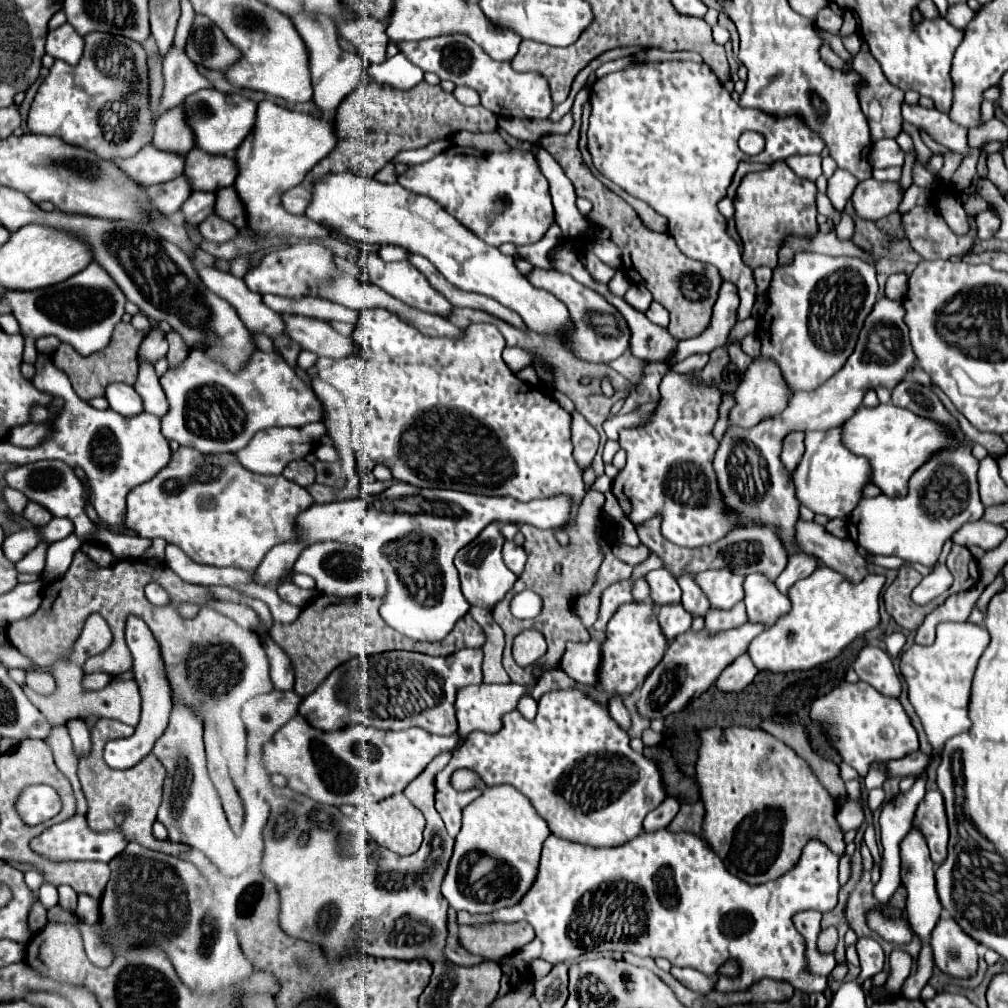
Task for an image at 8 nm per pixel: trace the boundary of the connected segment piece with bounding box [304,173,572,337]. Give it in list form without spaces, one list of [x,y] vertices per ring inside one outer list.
[[[350,173],[326,175],[310,191],[312,203],[304,215],[314,223],[336,229],[336,233],[360,243],[398,245],[410,253],[418,253],[426,257],[452,285],[458,285],[458,289],[494,297],[498,303],[514,309],[524,319],[526,327],[536,333],[562,337],[572,329],[568,309],[562,301],[548,291],[534,289],[528,279],[518,273],[512,257],[486,245],[460,221],[448,215],[434,199],[410,193],[400,183],[386,185]]]

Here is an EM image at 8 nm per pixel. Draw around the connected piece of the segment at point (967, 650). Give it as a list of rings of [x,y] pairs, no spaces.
[[[940,623],[936,627],[936,641],[932,645],[912,645],[902,653],[900,673],[908,685],[908,699],[922,719],[924,731],[936,755],[948,739],[970,729],[968,717],[970,687],[980,655],[988,647],[990,635],[976,623]]]

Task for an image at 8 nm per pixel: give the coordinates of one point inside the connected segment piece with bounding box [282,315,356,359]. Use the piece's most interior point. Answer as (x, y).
(313, 335)

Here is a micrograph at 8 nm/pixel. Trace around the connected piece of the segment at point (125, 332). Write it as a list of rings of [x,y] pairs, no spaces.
[[[120,323],[116,329],[114,329],[114,335],[108,343],[108,347],[104,351],[98,351],[94,355],[88,355],[88,357],[82,357],[78,355],[68,343],[62,343],[54,355],[52,355],[52,361],[58,369],[62,369],[70,381],[72,381],[72,387],[76,391],[76,395],[84,401],[90,401],[94,397],[102,397],[104,395],[104,387],[110,385],[110,383],[116,383],[116,381],[122,381],[122,383],[128,383],[128,385],[134,385],[136,381],[136,353],[138,353],[138,345],[142,343],[142,333],[138,333],[130,323]]]

